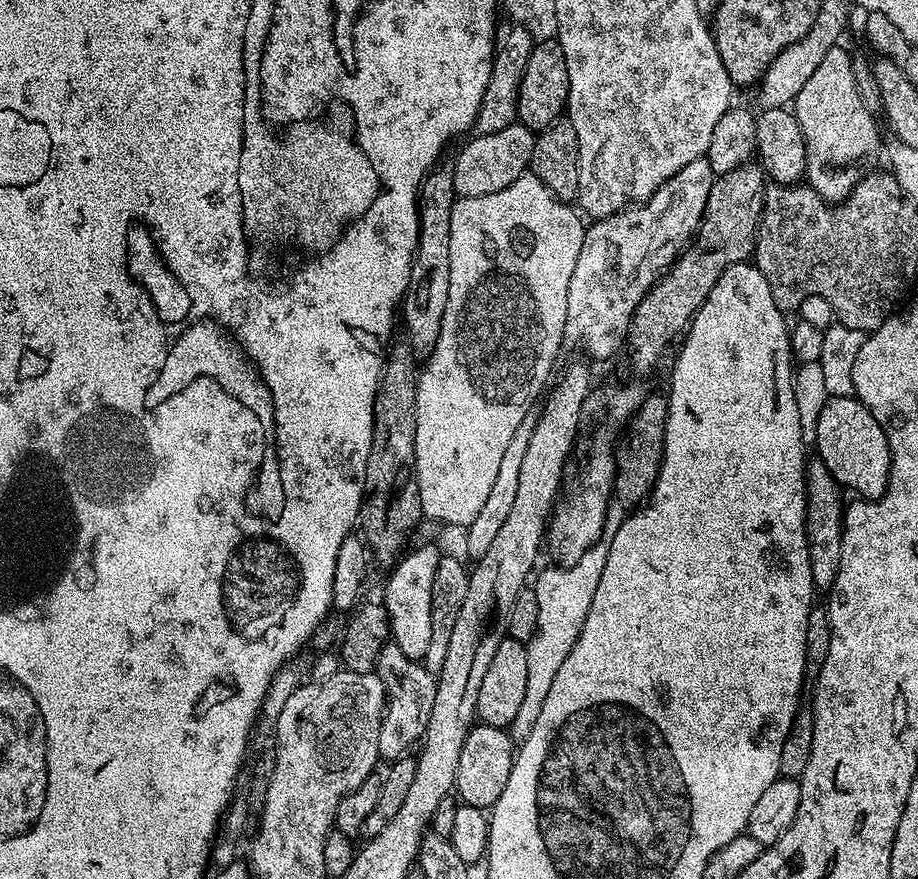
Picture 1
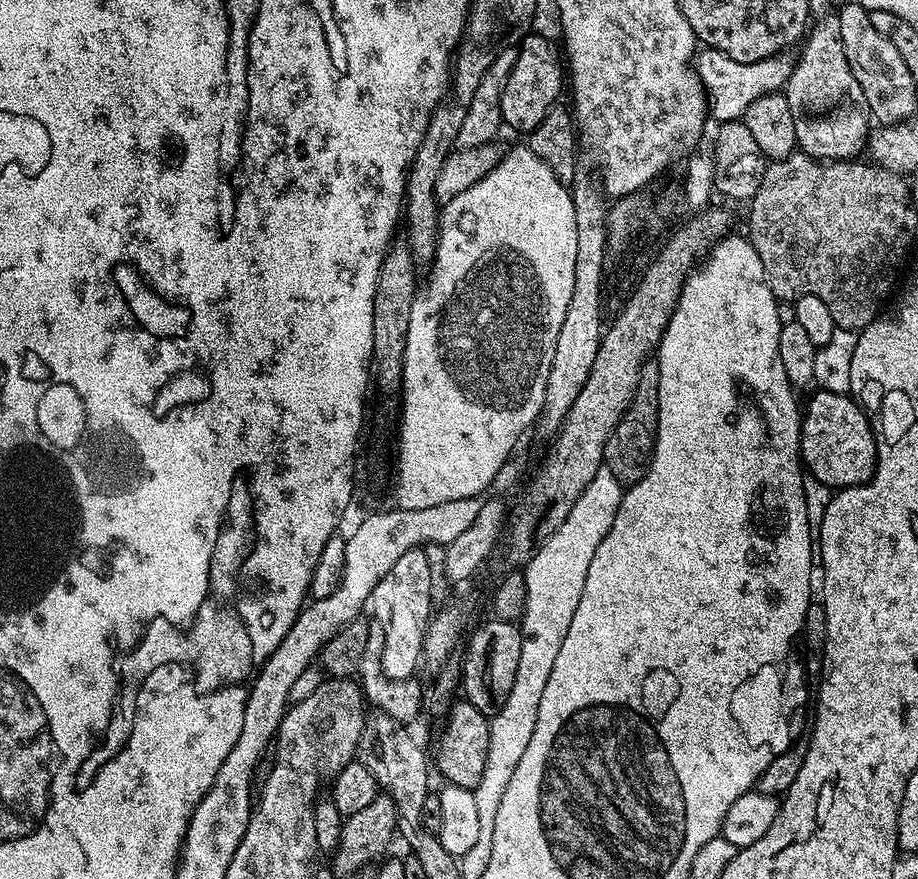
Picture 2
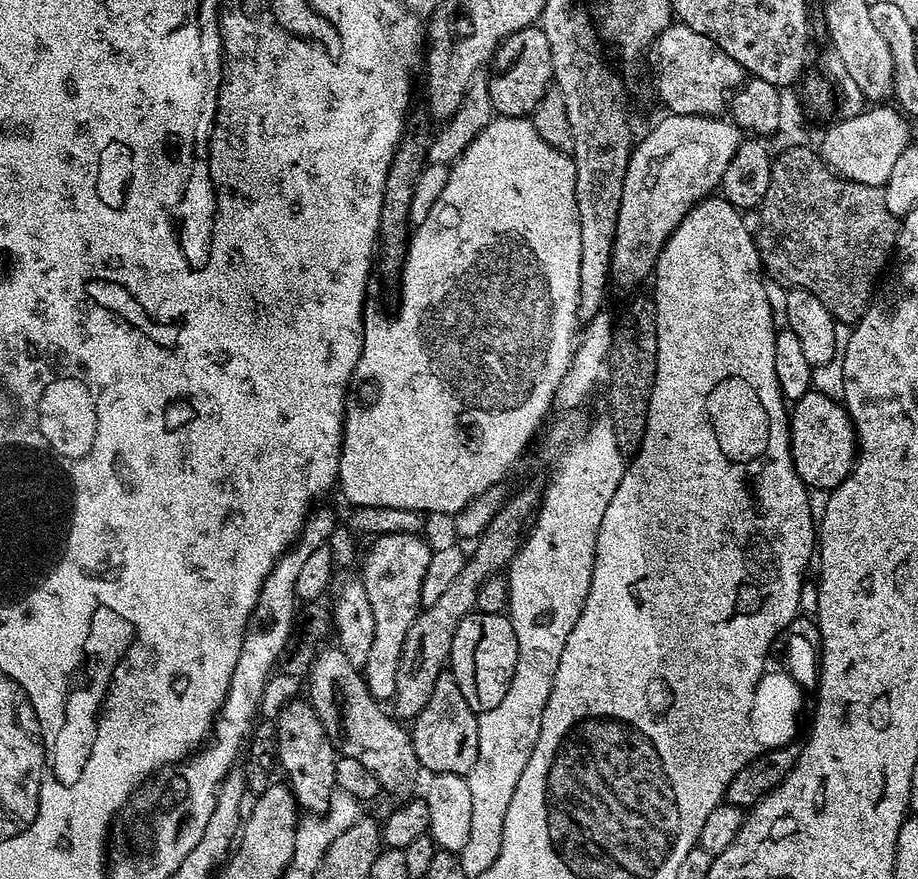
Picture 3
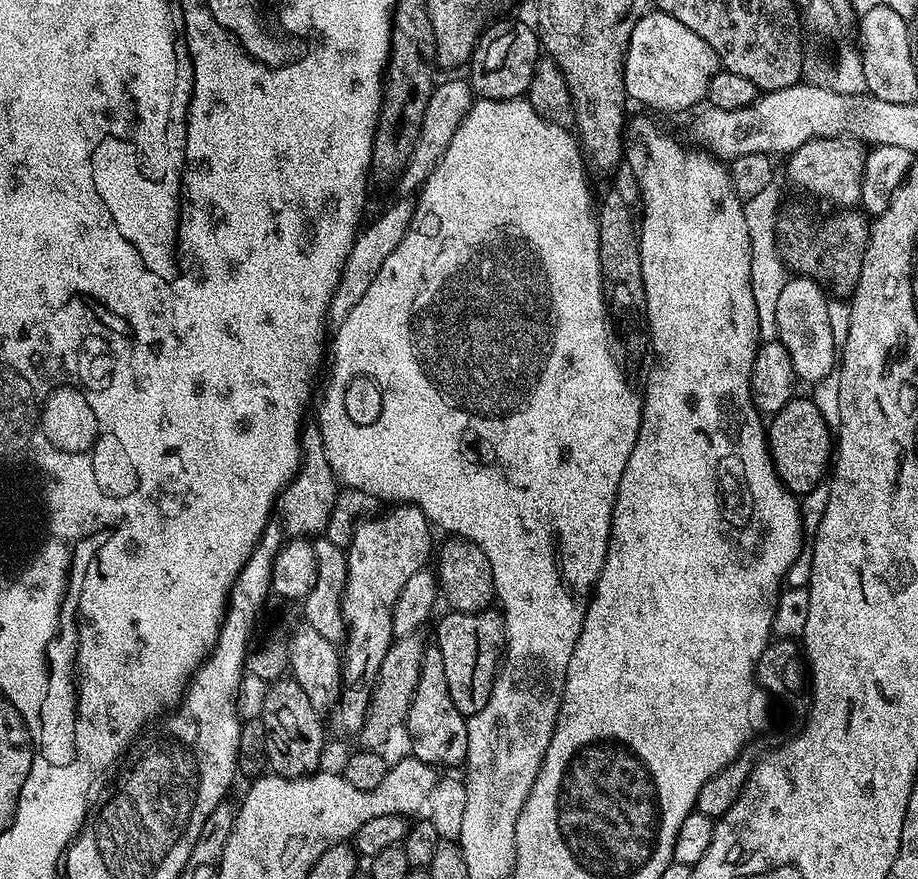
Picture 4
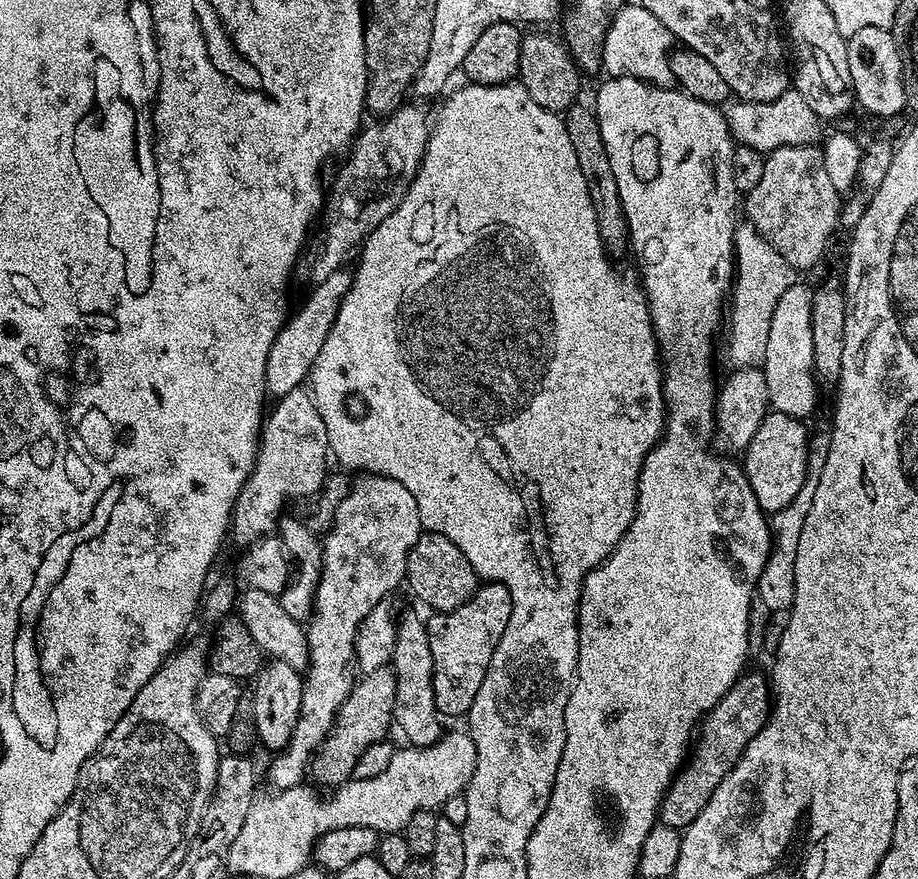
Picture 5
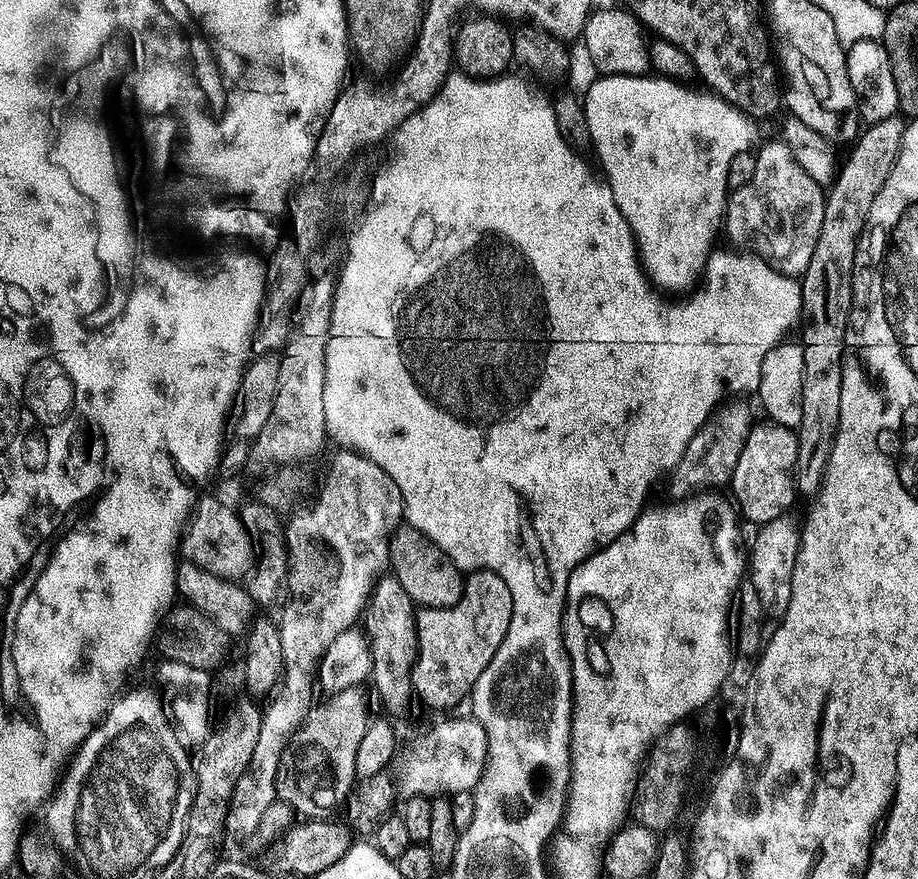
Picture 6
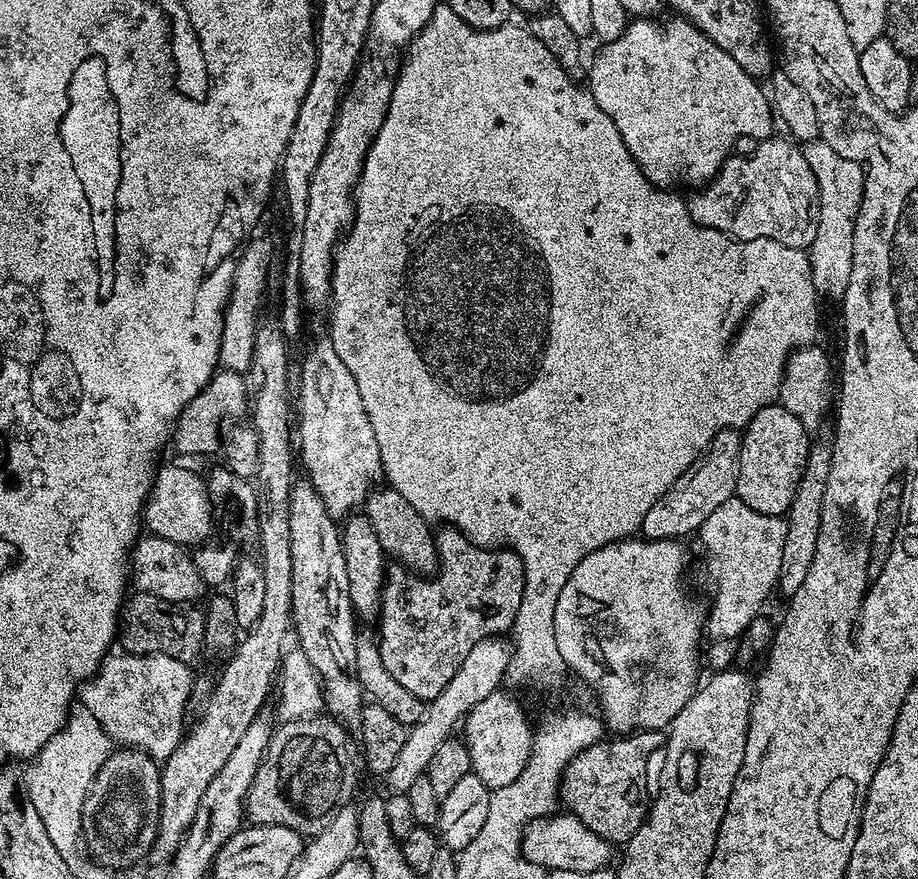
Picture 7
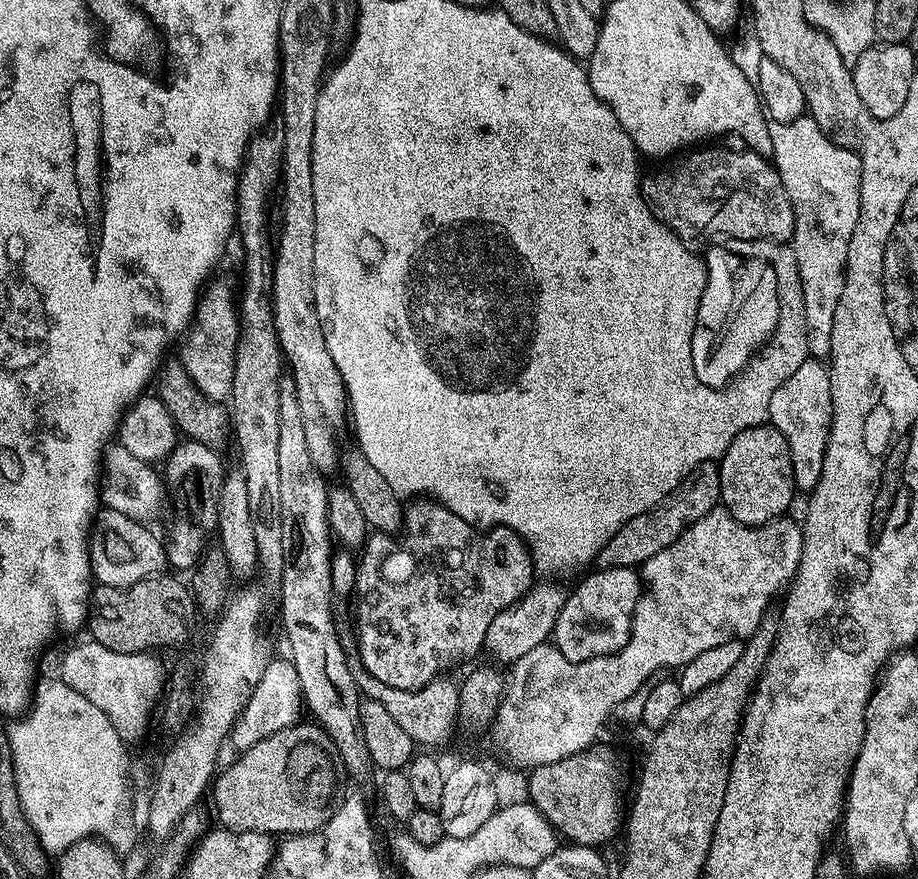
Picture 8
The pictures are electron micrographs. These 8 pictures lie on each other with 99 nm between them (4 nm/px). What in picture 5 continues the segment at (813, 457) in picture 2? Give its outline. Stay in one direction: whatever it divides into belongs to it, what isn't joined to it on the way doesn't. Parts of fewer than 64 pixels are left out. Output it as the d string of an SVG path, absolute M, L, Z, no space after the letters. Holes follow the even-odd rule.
M769 410L762 418L758 430L754 430L754 438L750 438L748 447L743 449L742 467L748 475L748 481L754 490L754 496L758 498L760 508L766 514L773 514L790 506L798 490L802 490L807 476L810 441L810 432L807 432L804 426L804 420Z

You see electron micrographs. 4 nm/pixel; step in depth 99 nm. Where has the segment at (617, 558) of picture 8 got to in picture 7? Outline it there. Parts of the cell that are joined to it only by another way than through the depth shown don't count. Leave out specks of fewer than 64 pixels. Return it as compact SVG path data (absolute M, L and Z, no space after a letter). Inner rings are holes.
M719 432L696 461L670 486L670 490L642 518L639 535L646 540L674 540L695 533L718 506L729 503L736 491L736 458L740 454L741 433Z

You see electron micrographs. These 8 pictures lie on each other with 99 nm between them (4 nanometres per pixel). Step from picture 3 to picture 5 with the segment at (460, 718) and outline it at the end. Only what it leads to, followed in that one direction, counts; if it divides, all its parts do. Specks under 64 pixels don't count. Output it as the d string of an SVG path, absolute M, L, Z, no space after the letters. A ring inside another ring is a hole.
M408 612L399 617L396 626L396 641L390 667L396 674L396 701L394 702L395 727L405 736L407 743L414 748L425 748L440 741L442 717L436 710L432 675L434 674L434 658L430 654L430 638L428 625L419 620L414 613Z

